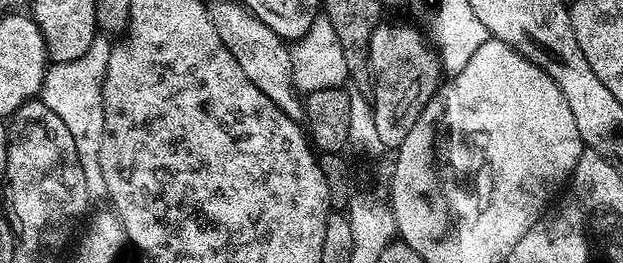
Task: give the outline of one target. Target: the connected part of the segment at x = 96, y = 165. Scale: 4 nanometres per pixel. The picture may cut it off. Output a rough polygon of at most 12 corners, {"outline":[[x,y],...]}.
{"outline":[[112,42],[48,64],[37,94],[77,147],[87,196],[107,197],[99,156]]}

